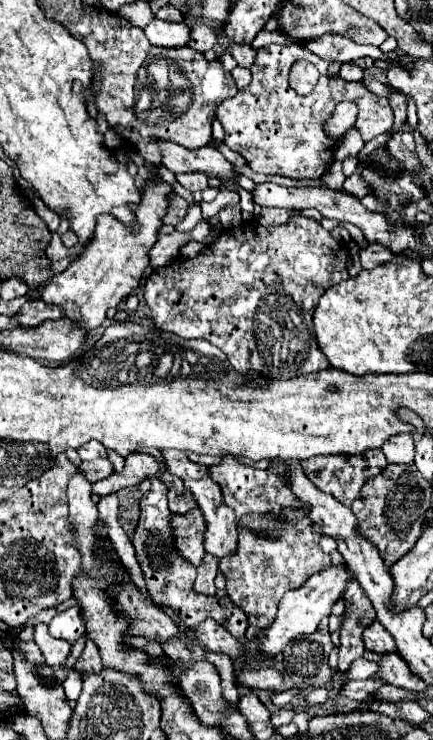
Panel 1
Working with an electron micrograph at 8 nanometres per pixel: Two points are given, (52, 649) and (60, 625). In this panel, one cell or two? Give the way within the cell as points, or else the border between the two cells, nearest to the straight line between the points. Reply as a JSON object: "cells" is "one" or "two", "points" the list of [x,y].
{"cells":"two","points":[[48,625],[49,634],[53,638],[61,639],[72,643]]}

